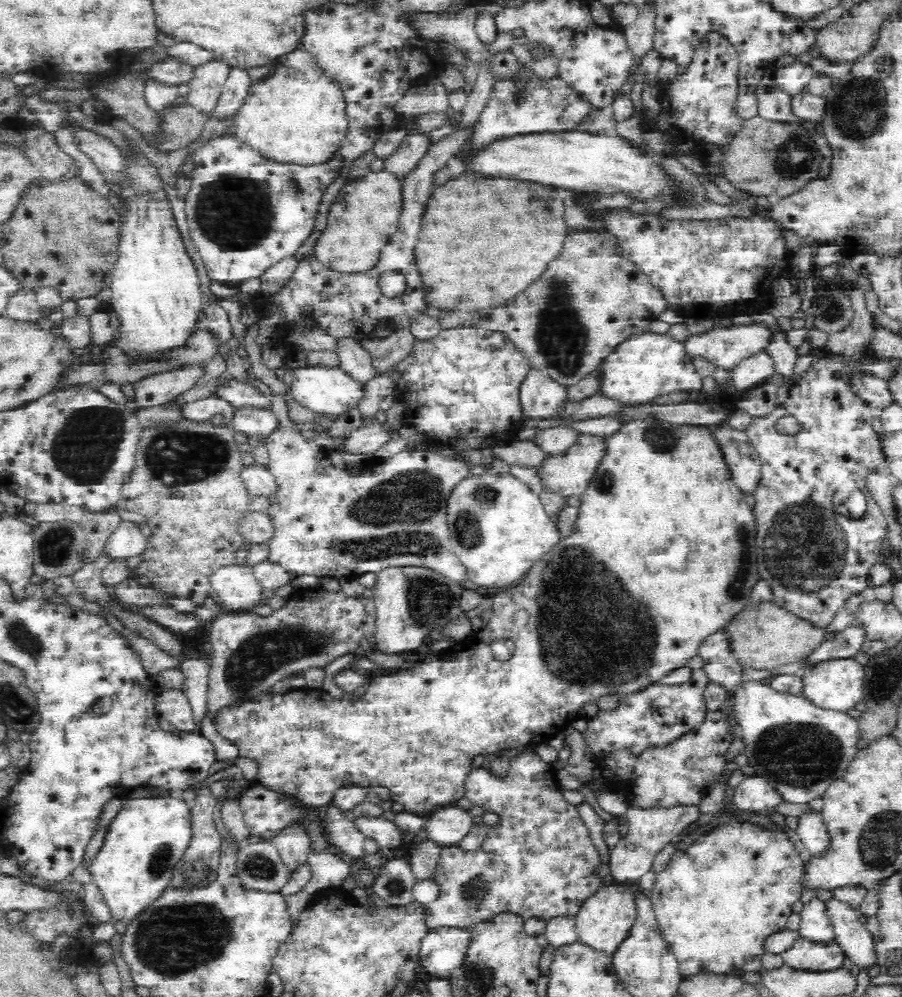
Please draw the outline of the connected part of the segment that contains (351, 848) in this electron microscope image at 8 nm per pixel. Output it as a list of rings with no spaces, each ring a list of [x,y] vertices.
[[[333,804],[326,810],[327,828],[324,831],[330,843],[340,849],[342,855],[351,861],[360,861],[366,854],[364,852],[365,836],[356,830],[352,819],[342,816],[342,812]]]

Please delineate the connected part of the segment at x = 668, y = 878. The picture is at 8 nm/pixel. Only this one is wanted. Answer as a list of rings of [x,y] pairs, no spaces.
[[[748,821],[714,827],[685,850],[676,850],[666,868],[656,873],[655,884],[648,897],[658,929],[679,963],[680,974],[683,977],[702,973],[744,977],[746,972],[758,972],[761,957],[765,954],[762,949],[764,940],[786,929],[792,905],[800,900],[803,868],[804,862],[785,829],[770,831]]]

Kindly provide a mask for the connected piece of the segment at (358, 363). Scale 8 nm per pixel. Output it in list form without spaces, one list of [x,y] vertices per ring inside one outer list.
[[[350,337],[335,338],[334,351],[339,358],[339,367],[352,378],[365,383],[376,375],[372,357],[360,340]]]

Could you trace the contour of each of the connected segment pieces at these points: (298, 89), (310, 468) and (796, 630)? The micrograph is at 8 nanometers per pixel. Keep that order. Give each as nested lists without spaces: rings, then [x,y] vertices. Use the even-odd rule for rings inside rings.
[[[302,46],[270,62],[274,70],[248,88],[244,105],[233,114],[234,136],[272,162],[327,163],[348,132],[343,93]]]
[[[280,425],[263,442],[269,455],[265,468],[278,487],[267,496],[270,506],[266,514],[272,521],[273,531],[265,545],[267,560],[272,564],[280,565],[292,577],[314,575],[338,580],[368,572],[378,574],[391,566],[422,566],[457,583],[466,581],[466,570],[452,548],[447,529],[448,495],[469,475],[470,466],[462,458],[438,448],[430,451],[408,449],[388,458],[384,464],[352,474],[346,469],[334,468],[314,438],[306,439],[296,429]]]
[[[768,602],[756,606],[750,612],[744,610],[732,624],[725,625],[728,628],[726,633],[730,635],[732,651],[744,669],[772,671],[777,666],[800,662],[826,641],[825,628],[815,627],[811,622],[774,604]]]

